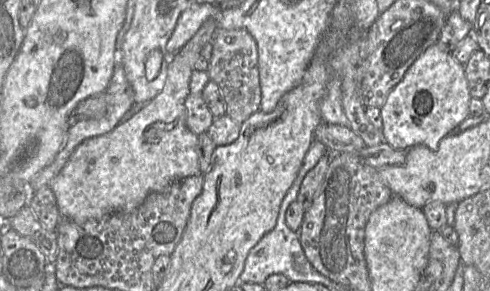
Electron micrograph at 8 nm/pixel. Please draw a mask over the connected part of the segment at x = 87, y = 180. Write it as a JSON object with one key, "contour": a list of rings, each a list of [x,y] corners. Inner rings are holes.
{"contour":[[[213,18],[203,23],[192,39],[175,53],[168,63],[167,77],[163,89],[139,112],[112,131],[84,140],[69,157],[50,187],[56,198],[61,218],[76,223],[99,220],[115,213],[129,213],[137,209],[153,192],[163,191],[183,178],[201,174],[197,156],[198,136],[187,126],[185,101],[190,94],[190,79],[194,64],[207,42],[212,42],[217,29]]]}

